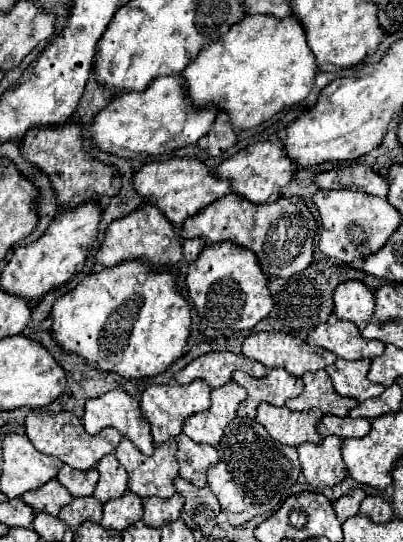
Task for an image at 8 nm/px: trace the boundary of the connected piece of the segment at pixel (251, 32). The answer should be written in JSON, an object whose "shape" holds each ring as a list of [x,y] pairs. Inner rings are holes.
{"shape":[[[246,16],[238,24],[234,24],[220,40],[204,46],[194,62],[190,62],[182,76],[186,80],[188,96],[196,106],[204,106],[214,102],[220,110],[226,110],[232,118],[236,130],[254,128],[274,114],[302,102],[314,86],[314,76],[318,66],[314,62],[314,54],[306,44],[306,32],[302,32],[302,24],[294,20],[294,16],[286,16],[278,20],[276,16]]]}

